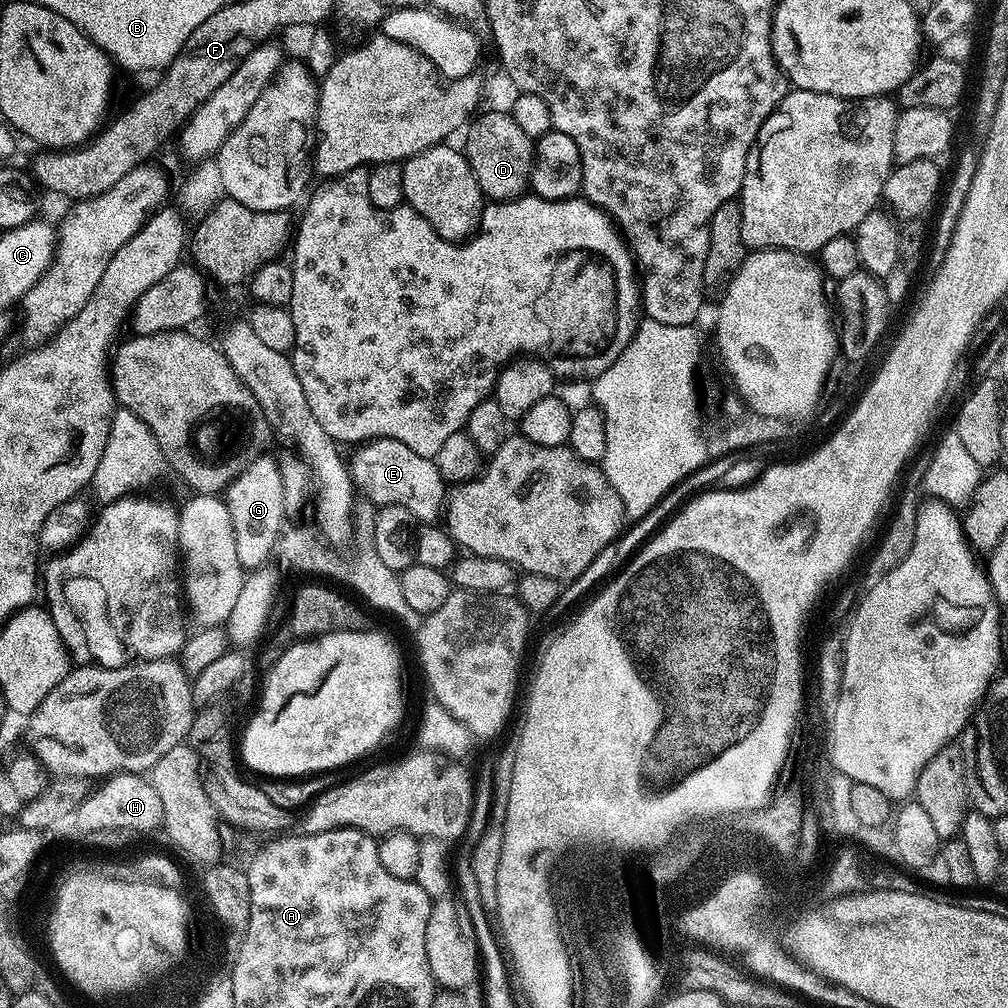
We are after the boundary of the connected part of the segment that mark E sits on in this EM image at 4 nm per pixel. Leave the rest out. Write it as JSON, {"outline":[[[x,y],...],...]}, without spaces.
{"outline":[[[369,440],[357,447],[356,452],[350,456],[350,471],[355,491],[360,492],[368,500],[373,500],[373,505],[383,506],[386,504],[397,504],[406,506],[410,514],[420,522],[436,522],[441,519],[442,509],[446,504],[446,483],[440,476],[435,459],[414,454],[410,446],[402,446],[397,440]]]}

